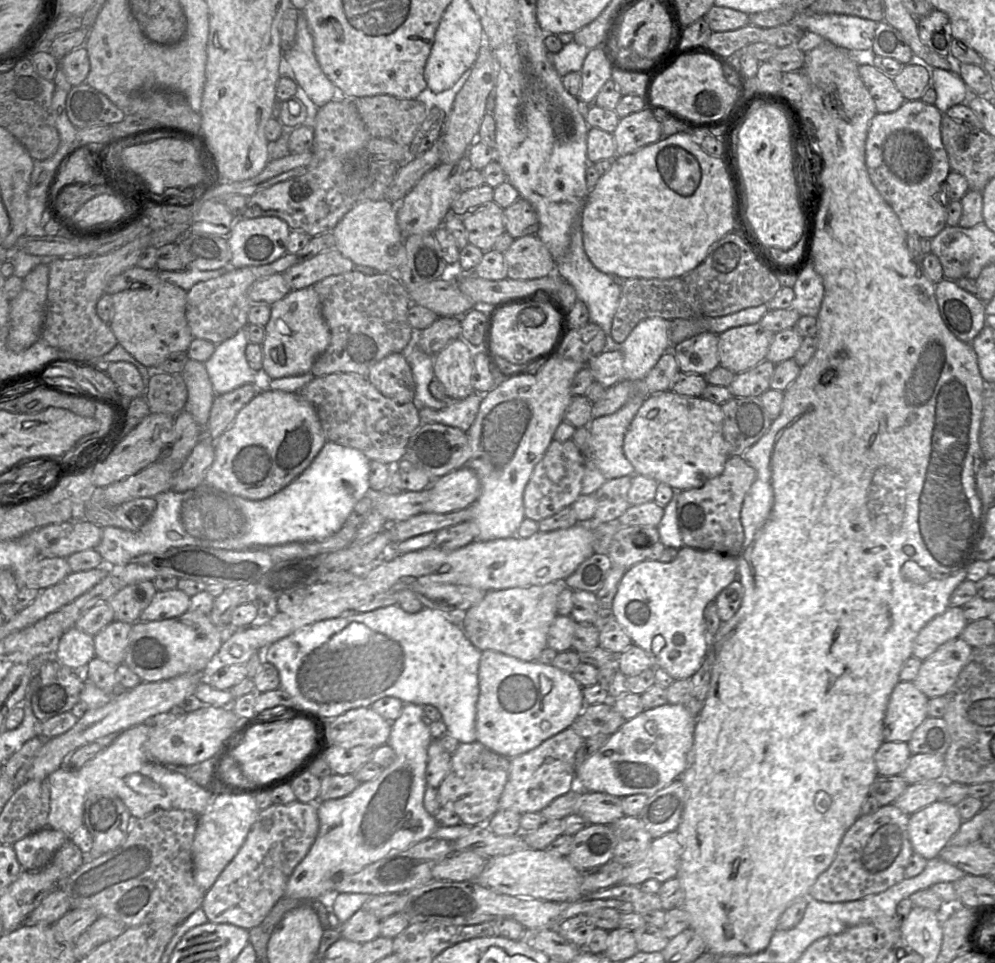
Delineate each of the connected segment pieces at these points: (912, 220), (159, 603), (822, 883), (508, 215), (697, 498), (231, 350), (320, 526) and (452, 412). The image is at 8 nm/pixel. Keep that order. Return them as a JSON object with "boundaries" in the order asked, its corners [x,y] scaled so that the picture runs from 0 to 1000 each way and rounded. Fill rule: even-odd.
{"boundaries":[[[[926,103],[910,105],[907,110],[901,115],[894,117],[881,117],[876,123],[869,150],[870,173],[877,192],[883,198],[887,207],[896,215],[898,220],[902,222],[911,242],[922,243],[926,247],[939,247],[952,234],[952,212],[954,209],[950,204],[950,189],[953,181],[956,179],[956,174],[954,170],[953,160],[948,151],[946,141],[946,127],[948,120],[949,118],[939,108],[931,108]]],[[[179,611],[158,614],[151,628],[142,637],[142,646],[163,645],[179,641],[189,634],[191,619]]],[[[898,835],[884,837],[879,844],[864,847],[848,866],[837,895],[822,910],[812,931],[826,937],[859,936],[907,915],[919,887],[913,865],[914,847]]],[[[522,205],[507,217],[508,238],[517,248],[539,243],[542,238],[541,222],[535,212]]],[[[746,472],[734,474],[727,490],[707,505],[679,510],[681,542],[687,567],[742,577],[749,556],[745,530],[750,513],[760,497],[760,488]]],[[[250,336],[239,343],[235,349],[218,357],[213,370],[205,377],[217,410],[226,409],[245,399],[255,399],[257,395],[258,386],[251,382],[246,369],[251,356],[249,339]]],[[[328,458],[312,484],[302,494],[267,518],[250,519],[206,502],[186,511],[171,508],[156,516],[157,531],[143,548],[131,551],[113,546],[103,547],[103,560],[95,570],[103,577],[105,587],[121,588],[145,575],[166,573],[171,569],[185,567],[246,571],[292,563],[323,562],[340,552],[347,545],[357,524],[371,513],[371,486],[372,478],[362,467]],[[349,504],[357,507],[355,513],[349,511]]],[[[475,407],[466,414],[451,415],[451,421],[441,426],[421,422],[424,439],[443,439],[468,449],[478,435],[484,417],[484,410]]]]}

